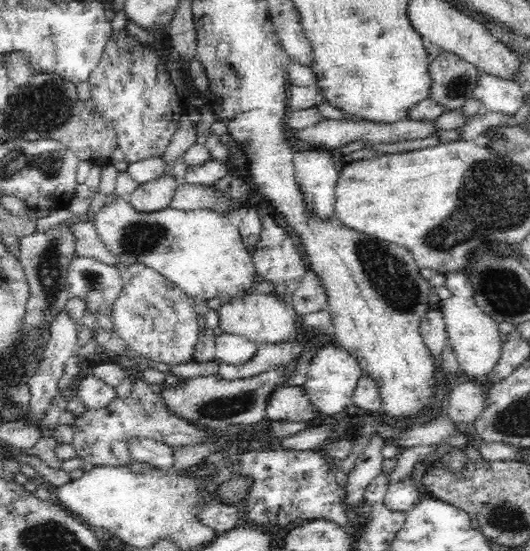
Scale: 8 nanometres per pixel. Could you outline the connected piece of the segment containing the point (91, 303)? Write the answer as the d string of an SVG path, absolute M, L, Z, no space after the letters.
M81 256L74 257L69 264L66 278L68 292L70 296L84 300L86 311L91 314L109 314L122 285L122 277L114 266Z

